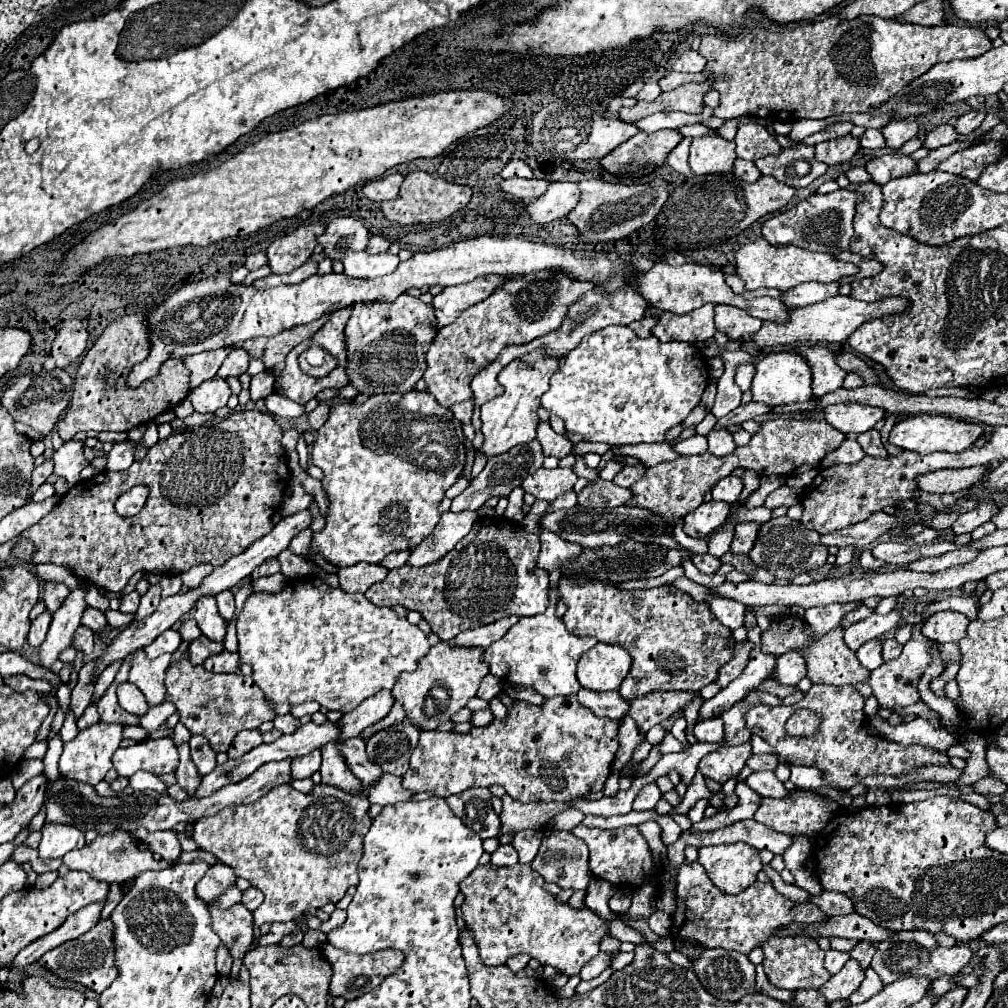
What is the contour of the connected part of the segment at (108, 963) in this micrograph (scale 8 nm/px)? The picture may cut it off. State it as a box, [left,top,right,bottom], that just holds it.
[40,918,118,994]

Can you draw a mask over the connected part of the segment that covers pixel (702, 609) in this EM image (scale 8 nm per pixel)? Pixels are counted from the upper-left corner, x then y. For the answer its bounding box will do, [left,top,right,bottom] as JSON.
[558,576,734,702]

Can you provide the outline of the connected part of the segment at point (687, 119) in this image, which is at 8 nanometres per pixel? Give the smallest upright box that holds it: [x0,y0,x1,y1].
[636,106,712,132]

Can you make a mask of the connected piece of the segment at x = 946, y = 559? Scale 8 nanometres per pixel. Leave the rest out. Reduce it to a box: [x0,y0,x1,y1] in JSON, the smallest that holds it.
[908,546,982,572]

